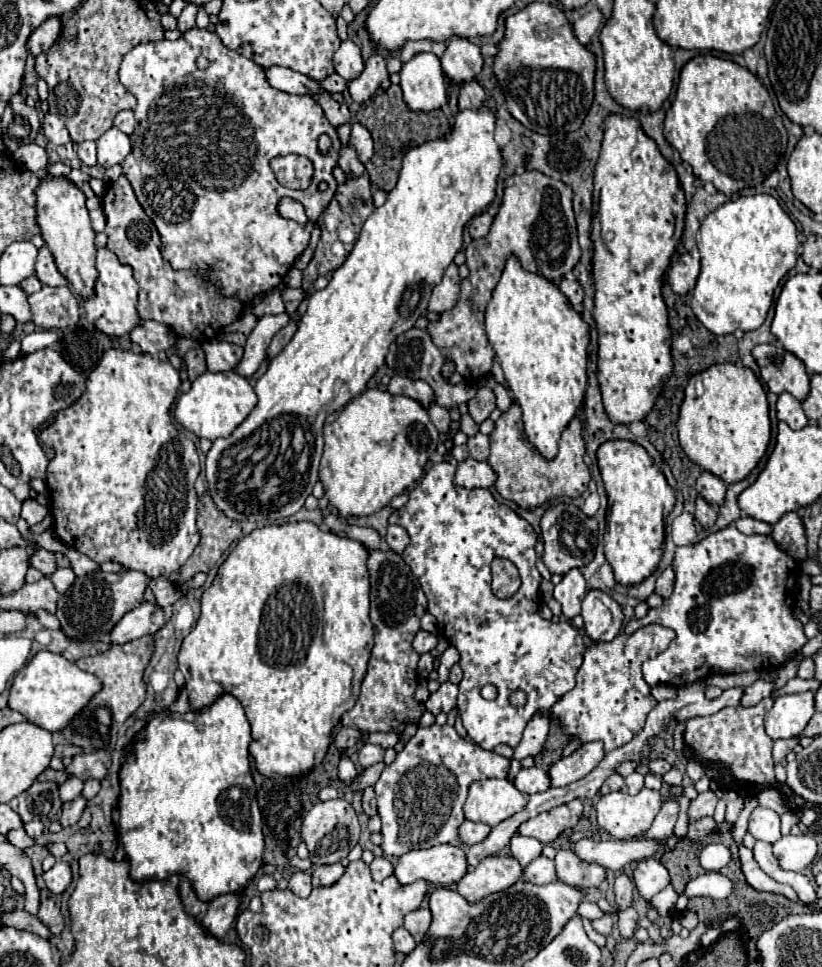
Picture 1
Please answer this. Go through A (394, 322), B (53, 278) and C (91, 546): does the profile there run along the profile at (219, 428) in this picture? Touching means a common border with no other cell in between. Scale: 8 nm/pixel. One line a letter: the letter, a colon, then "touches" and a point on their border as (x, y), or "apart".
A: touches (244, 419)
B: apart
C: touches (172, 413)

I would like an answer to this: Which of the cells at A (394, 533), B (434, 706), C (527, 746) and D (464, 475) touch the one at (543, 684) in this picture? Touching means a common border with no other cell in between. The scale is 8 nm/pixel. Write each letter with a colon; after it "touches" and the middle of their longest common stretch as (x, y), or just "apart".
A: touches (406, 532)
B: touches (457, 696)
C: touches (528, 723)
D: touches (465, 486)

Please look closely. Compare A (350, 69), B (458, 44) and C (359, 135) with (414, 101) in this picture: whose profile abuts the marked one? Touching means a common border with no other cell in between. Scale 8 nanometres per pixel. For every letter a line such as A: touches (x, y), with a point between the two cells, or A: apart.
A: apart
B: touches (442, 69)
C: apart

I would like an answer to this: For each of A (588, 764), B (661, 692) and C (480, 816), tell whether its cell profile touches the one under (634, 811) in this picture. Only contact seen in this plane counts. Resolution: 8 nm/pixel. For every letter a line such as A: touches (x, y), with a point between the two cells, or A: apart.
A: apart
B: apart
C: apart

